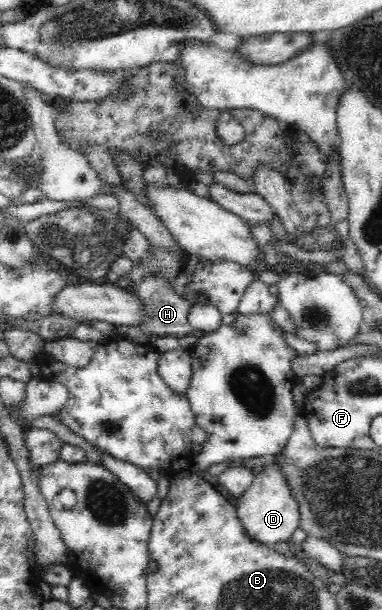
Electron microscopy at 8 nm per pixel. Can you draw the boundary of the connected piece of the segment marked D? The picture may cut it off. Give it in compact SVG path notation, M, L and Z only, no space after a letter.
M279 451L272 461L263 463L262 470L254 475L254 481L249 489L237 499L237 515L249 537L265 545L273 545L279 541L287 541L293 532L300 527L300 505L292 496L289 482L284 474L284 469L278 465Z

